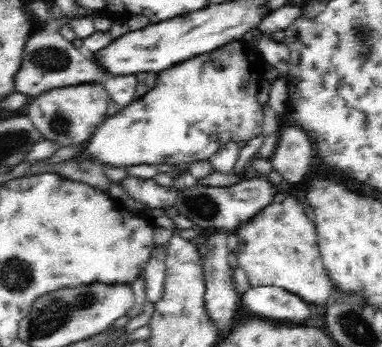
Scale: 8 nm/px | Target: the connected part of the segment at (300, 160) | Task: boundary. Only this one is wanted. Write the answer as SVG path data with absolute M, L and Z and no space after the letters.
M297 124L281 127L278 141L272 150L269 164L279 172L284 181L303 182L311 173L315 158L315 146L309 135Z

